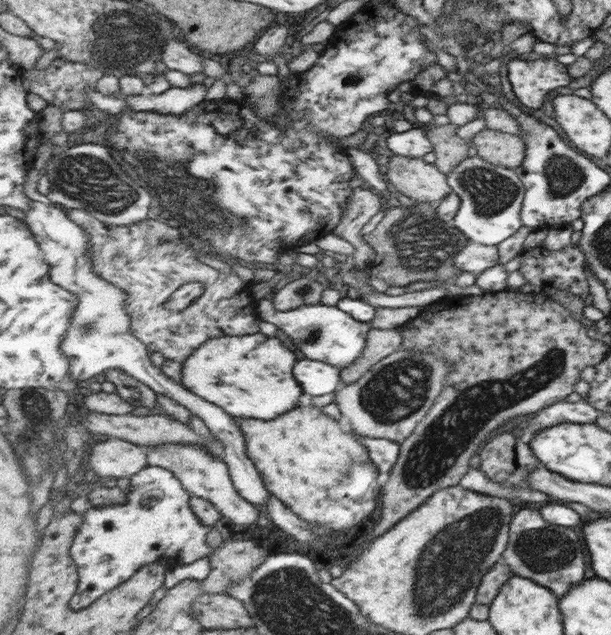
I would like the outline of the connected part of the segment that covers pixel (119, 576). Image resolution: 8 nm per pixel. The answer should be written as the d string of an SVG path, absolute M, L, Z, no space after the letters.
M148 466L129 480L130 489L124 504L94 507L84 513L84 523L72 547L72 557L79 569L78 591L70 599L74 611L92 605L160 558L188 565L209 557L212 552L206 537L213 528L202 524L190 504L193 497L173 471Z

